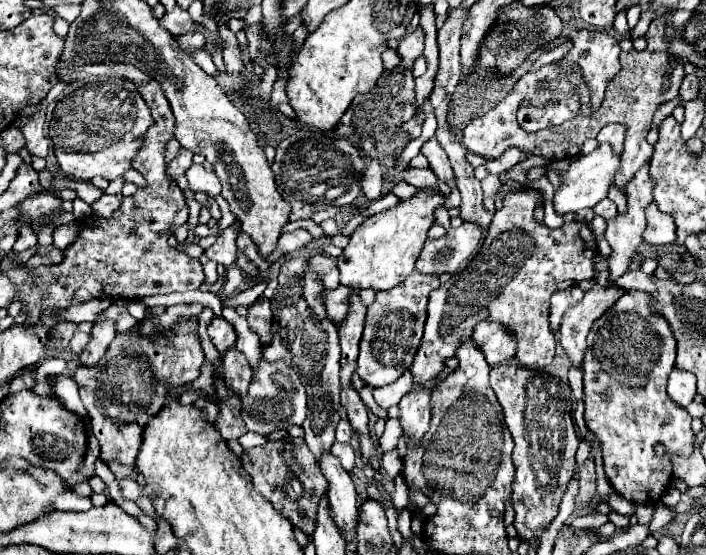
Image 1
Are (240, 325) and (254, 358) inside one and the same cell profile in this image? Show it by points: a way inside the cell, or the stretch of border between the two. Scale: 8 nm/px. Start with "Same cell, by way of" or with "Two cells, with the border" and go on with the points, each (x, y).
Same cell, by way of (249, 342)

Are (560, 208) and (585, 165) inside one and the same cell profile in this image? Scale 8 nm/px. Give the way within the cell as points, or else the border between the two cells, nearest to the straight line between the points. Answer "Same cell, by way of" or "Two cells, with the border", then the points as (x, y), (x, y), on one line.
Same cell, by way of (579, 185)

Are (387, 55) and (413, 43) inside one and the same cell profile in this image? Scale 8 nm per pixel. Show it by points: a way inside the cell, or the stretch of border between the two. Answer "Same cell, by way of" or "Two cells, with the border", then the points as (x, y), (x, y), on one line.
Two cells, with the border (396, 49), (396, 52), (398, 52), (398, 56), (400, 56), (399, 67)

